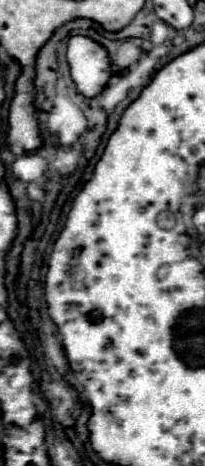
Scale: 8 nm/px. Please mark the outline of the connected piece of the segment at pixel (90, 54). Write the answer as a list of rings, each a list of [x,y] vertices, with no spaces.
[[[72,37],[68,41],[66,59],[76,89],[84,97],[96,97],[104,91],[110,79],[110,59],[106,49],[86,37]]]

